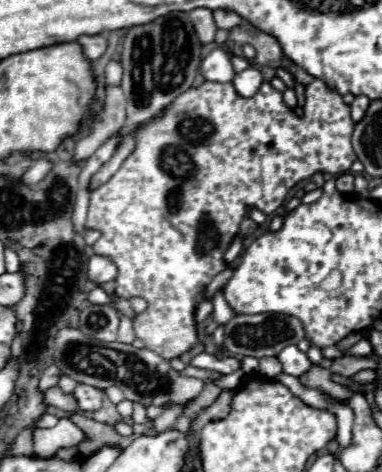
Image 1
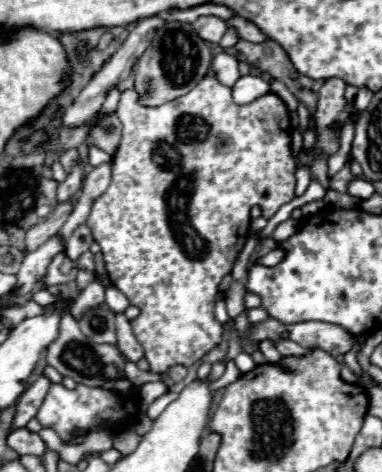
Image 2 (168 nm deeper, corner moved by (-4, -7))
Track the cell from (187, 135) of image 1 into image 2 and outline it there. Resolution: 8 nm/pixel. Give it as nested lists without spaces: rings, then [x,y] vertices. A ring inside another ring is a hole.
[[[206,76],[194,90],[190,90],[186,96],[166,102],[158,108],[144,108],[138,104],[138,94],[134,90],[124,90],[120,104],[118,104],[118,118],[122,122],[122,142],[114,154],[114,166],[112,166],[112,182],[108,186],[108,190],[92,204],[90,216],[88,216],[88,228],[92,230],[94,240],[100,244],[102,248],[102,256],[104,256],[104,264],[110,276],[110,282],[122,292],[126,294],[126,298],[130,300],[130,304],[140,308],[140,316],[136,320],[132,320],[132,330],[136,340],[142,344],[144,352],[146,352],[146,360],[150,362],[150,370],[164,374],[168,372],[172,366],[192,366],[196,364],[206,352],[210,352],[222,338],[222,324],[218,324],[218,320],[214,318],[214,302],[216,302],[216,292],[218,292],[218,284],[220,280],[232,272],[234,260],[240,254],[240,250],[244,248],[244,236],[250,230],[250,208],[252,206],[260,206],[264,212],[264,218],[272,218],[274,212],[292,200],[294,196],[294,188],[296,188],[296,170],[298,166],[312,166],[314,158],[318,154],[328,154],[332,156],[334,152],[338,152],[340,148],[340,132],[344,128],[344,124],[348,120],[358,120],[358,110],[344,98],[346,92],[346,82],[338,80],[338,78],[330,78],[322,84],[320,88],[320,98],[318,98],[318,106],[316,106],[316,124],[318,124],[318,136],[316,136],[316,144],[312,150],[300,150],[298,154],[292,154],[292,136],[288,132],[290,128],[290,116],[286,110],[286,104],[272,92],[256,98],[254,102],[246,104],[246,106],[238,106],[232,100],[232,90],[222,86],[214,76]]]

